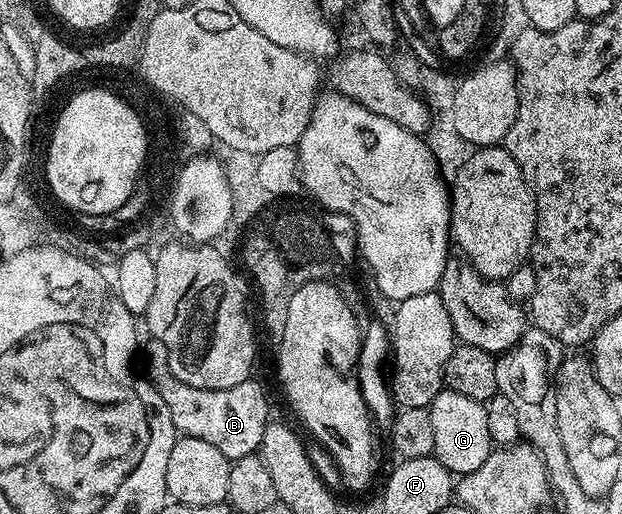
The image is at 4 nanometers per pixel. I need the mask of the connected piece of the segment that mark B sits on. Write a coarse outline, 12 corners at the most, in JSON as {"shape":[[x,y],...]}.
{"shape":[[164,343],[144,345],[145,376],[181,436],[232,463],[261,450],[272,417],[257,379],[188,387]]}

